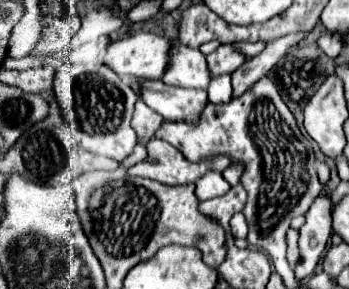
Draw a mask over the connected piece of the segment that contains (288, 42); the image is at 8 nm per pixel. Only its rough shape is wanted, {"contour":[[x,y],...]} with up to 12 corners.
{"contour":[[306,34],[268,42],[266,50],[232,72],[232,96],[250,90]]}

